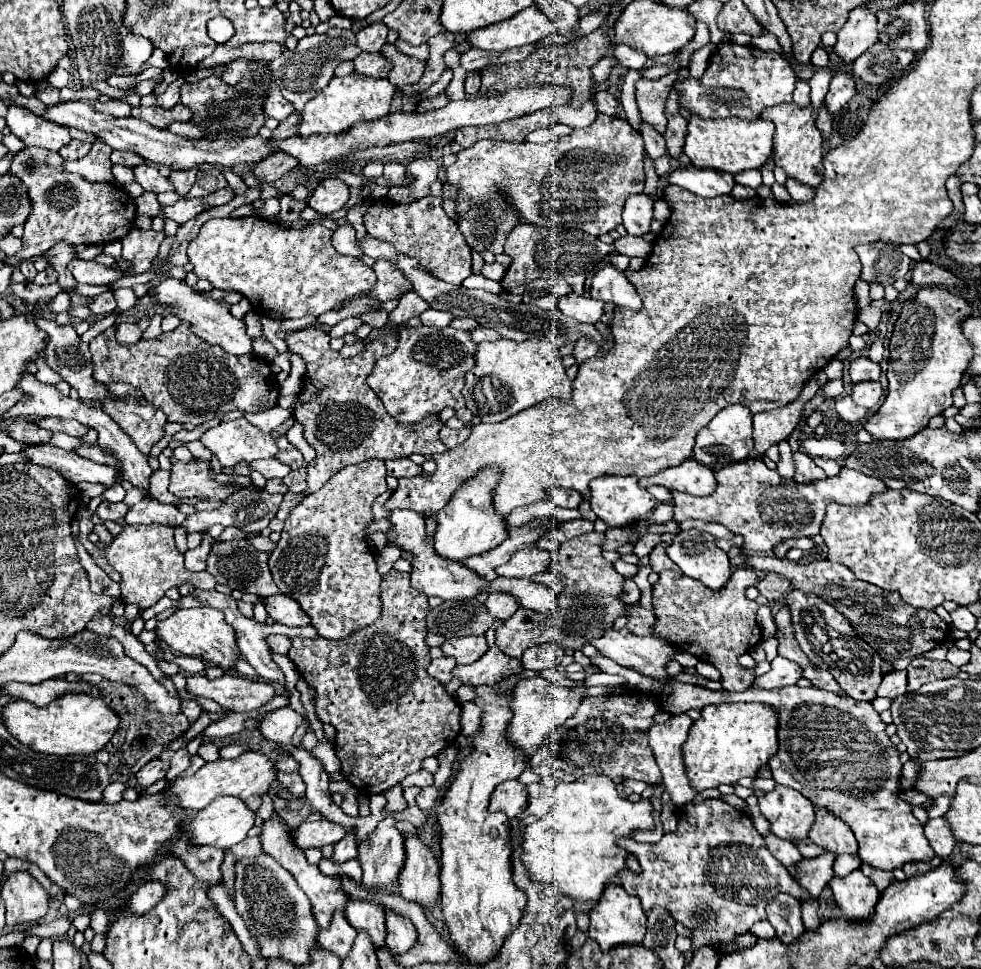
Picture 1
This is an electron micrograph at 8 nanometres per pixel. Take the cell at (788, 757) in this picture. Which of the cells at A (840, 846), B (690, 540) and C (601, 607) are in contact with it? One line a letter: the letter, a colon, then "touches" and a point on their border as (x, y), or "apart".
A: touches (842, 821)
B: apart
C: touches (600, 633)

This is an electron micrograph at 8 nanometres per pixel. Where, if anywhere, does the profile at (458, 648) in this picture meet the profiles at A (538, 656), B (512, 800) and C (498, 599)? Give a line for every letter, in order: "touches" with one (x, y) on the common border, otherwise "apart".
A: apart
B: apart
C: apart

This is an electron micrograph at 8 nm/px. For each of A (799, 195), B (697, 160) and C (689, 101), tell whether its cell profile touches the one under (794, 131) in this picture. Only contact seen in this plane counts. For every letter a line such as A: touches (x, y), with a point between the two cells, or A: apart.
A: touches (802, 182)
B: touches (772, 136)
C: touches (774, 105)

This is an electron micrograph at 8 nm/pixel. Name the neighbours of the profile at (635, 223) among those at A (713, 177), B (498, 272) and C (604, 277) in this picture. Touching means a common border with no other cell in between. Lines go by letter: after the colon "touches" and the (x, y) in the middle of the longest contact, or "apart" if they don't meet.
A: apart
B: apart
C: apart

